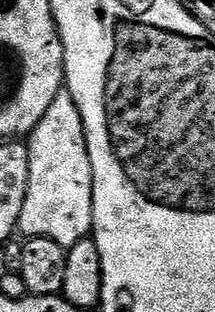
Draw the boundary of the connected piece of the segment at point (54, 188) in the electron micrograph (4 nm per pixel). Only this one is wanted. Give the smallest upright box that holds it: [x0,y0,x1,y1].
[18,89,92,247]

